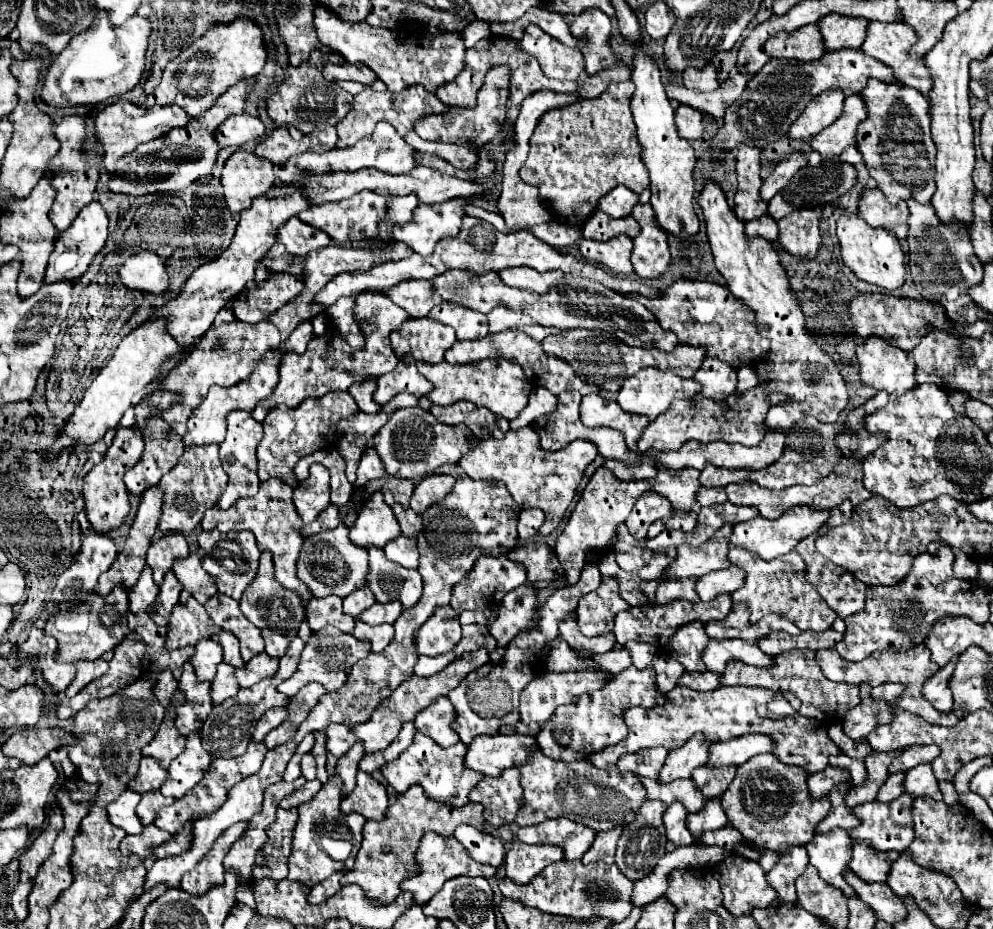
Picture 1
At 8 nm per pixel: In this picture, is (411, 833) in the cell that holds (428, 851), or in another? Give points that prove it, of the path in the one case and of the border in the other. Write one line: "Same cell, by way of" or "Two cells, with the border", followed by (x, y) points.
Two cells, with the border (403, 882), (420, 873), (420, 865), (418, 864), (416, 854), (418, 853), (422, 838), (428, 832), (435, 832), (443, 837), (454, 836)

